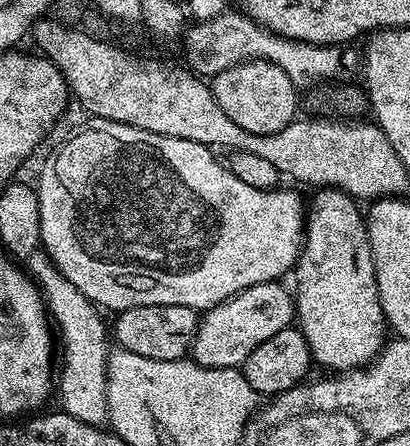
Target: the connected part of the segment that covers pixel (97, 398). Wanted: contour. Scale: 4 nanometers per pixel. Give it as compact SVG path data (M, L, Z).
M44 247L36 248L29 255L27 271L41 289L41 298L45 302L50 321L59 333L59 360L60 363L61 360L65 363L62 368L60 365L59 379L55 384L56 391L61 391L60 407L67 415L79 418L83 422L104 425L109 418L107 362L111 340L107 335L107 324L105 328L104 322L101 321L102 313L74 284L63 278L63 274L57 269Z

